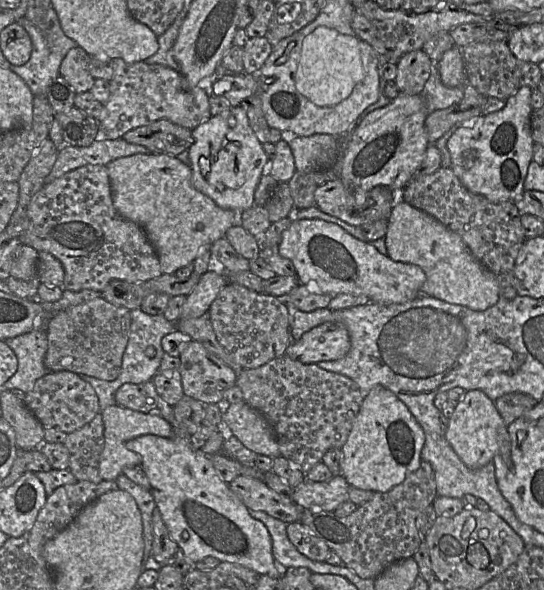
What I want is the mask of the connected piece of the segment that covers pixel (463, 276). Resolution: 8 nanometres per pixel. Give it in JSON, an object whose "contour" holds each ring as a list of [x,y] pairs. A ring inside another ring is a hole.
{"contour":[[[398,198],[388,218],[384,240],[389,258],[417,265],[424,271],[426,280],[421,288],[423,295],[463,305],[475,311],[484,311],[498,302],[500,286],[496,277],[473,256],[462,238],[432,216],[406,202],[400,202]]]}

